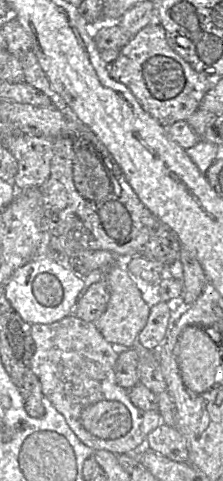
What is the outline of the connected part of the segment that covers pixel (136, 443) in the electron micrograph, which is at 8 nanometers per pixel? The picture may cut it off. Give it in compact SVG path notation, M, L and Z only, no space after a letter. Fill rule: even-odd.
M71 314L64 319L51 324L33 324L31 326L31 335L35 343L35 352L31 360L30 371L38 377L42 386L42 393L44 397L48 399L53 407L64 416L70 429L83 444L95 451L106 450L116 455L133 455L135 452L138 452L140 449L145 447L146 437L148 434L162 424L161 415L159 411L142 411L137 408L132 403L128 394L128 390L116 383L115 365L120 349L105 340L94 322L86 322L75 316L75 314Z

